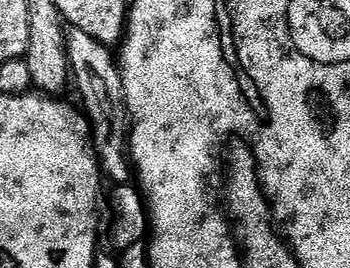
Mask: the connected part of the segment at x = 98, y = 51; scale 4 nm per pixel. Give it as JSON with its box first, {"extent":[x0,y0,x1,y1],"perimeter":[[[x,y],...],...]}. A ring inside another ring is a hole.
{"extent":[68,29,135,186],"perimeter":[[[70,29],[68,36],[71,82],[75,90],[77,86],[77,94],[82,102],[80,105],[83,107],[85,117],[89,119],[93,150],[97,154],[102,175],[108,181],[110,178],[113,186],[130,185],[135,178],[129,149],[131,119],[125,103],[125,89],[118,59],[110,47],[99,44],[99,40],[91,40],[87,32]]]}

